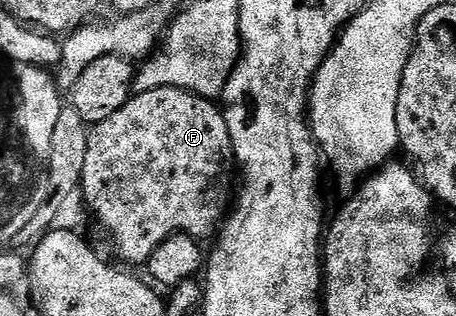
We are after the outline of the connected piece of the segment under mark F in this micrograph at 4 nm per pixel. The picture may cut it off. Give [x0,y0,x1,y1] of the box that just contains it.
[80,87,235,263]

